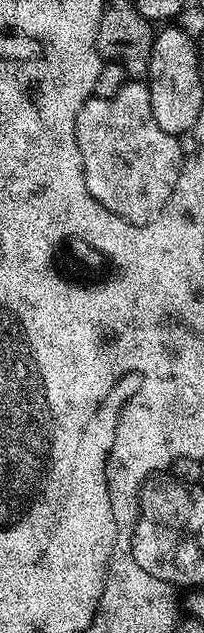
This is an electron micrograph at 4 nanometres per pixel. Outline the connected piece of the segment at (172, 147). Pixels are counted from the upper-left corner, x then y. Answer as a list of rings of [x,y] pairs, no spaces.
[[[128,82],[113,98],[92,96],[81,106],[75,129],[89,194],[105,210],[131,224],[145,225],[158,220],[177,186],[185,151],[179,145],[180,137],[157,126],[150,87],[143,82]]]

